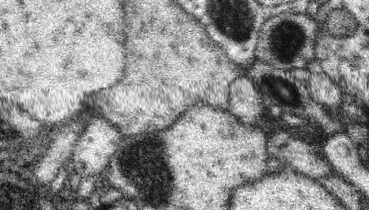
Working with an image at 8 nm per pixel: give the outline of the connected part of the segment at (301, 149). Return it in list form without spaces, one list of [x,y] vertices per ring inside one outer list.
[[[286,131],[274,132],[267,138],[267,152],[269,156],[289,164],[297,173],[318,184],[322,184],[322,178],[335,175],[325,159],[320,158],[310,144],[296,140]]]

